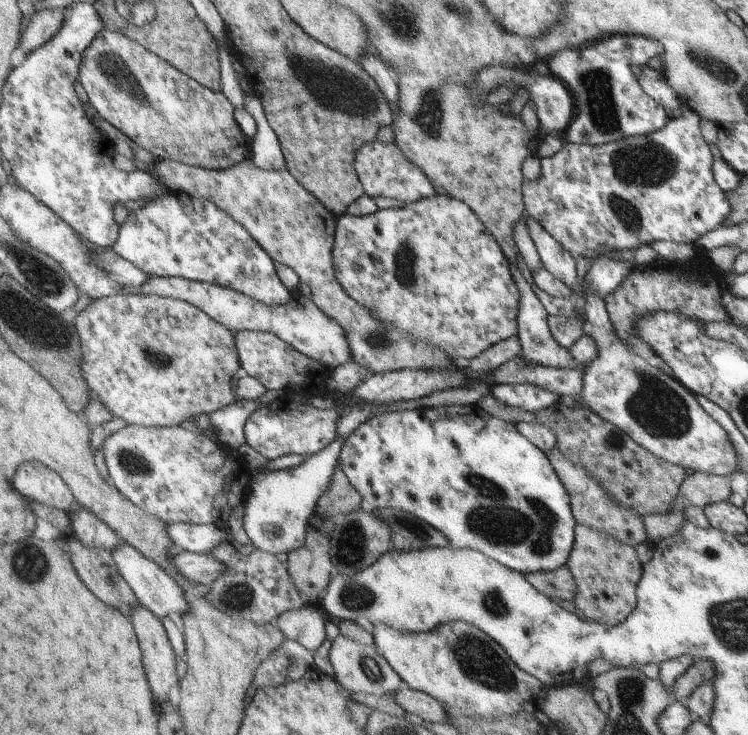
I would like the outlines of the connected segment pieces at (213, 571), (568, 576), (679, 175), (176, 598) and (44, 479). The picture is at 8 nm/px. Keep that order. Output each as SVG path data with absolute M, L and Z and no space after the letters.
M177 551L170 556L170 562L174 564L176 572L180 572L184 578L204 586L212 585L224 570L224 564L208 553L194 554L188 551Z
M566 565L554 571L528 573L526 578L552 602L575 603L575 580Z
M682 103L680 107L682 114L678 118L672 118L670 122L662 130L652 132L648 136L630 136L630 138L622 138L616 142L591 146L588 144L563 143L562 149L558 150L554 156L550 158L540 159L540 176L538 180L525 179L523 184L523 204L526 208L525 213L540 224L547 234L550 234L563 248L572 253L575 257L596 258L600 254L608 254L612 250L635 250L642 244L653 244L657 241L671 241L681 244L694 244L699 241L704 234L711 233L724 224L724 218L728 218L732 214L732 204L728 202L728 196L722 194L722 190L718 188L718 184L712 178L712 154L710 148L703 138L702 127L700 126L701 118L692 111L687 105Z
M124 543L113 554L116 558L116 563L122 572L122 575L132 588L132 592L139 599L139 603L152 611L160 620L163 618L171 618L173 621L180 623L182 616L190 612L190 604L180 588L180 584L176 582L170 574L167 574L158 563L154 563L152 560L146 558L138 550L132 547L132 544Z
M26 462L20 466L13 486L30 502L56 506L69 515L76 510L75 492L67 484L62 475L42 462Z

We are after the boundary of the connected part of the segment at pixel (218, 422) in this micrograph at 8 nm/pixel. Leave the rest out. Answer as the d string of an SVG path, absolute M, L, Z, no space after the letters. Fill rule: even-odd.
M236 398L236 402L232 402L228 409L220 410L216 415L210 414L208 416L210 424L216 428L215 435L220 442L232 446L232 449L238 449L240 444L245 444L244 426L261 406L259 398L257 400Z

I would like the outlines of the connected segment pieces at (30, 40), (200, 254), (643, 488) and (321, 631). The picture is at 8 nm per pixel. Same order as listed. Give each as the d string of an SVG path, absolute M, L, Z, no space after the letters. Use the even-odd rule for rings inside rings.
M44 8L33 11L29 23L23 32L23 41L20 49L24 54L32 54L36 50L46 46L66 24L64 11L59 8Z
M166 190L144 208L130 211L121 228L120 240L114 249L150 277L181 277L218 284L270 307L284 306L294 296L284 286L278 266L260 242L210 200Z
M492 393L486 394L484 398L477 402L477 406L484 410L484 412L488 412L488 414L492 414L492 416L496 416L496 418L502 418L504 422L510 423L525 423L529 424L534 422L534 424L540 424L540 426L546 426L546 428L552 428L554 432L556 432L556 438L558 438L558 442L556 442L555 446L558 446L558 450L566 456L566 458L570 458L572 462L574 462L575 466L584 466L586 470L588 470L588 474L592 474L594 478L596 478L596 482L600 482L600 484L604 484L604 488L606 488L606 492L620 504L620 506L624 506L624 508L635 508L636 512L640 514L640 516L647 517L648 514L672 514L672 510L674 510L674 502L676 502L676 498L678 498L678 494L680 493L680 486L683 486L683 483L688 479L688 470L683 468L682 466L678 466L676 462L668 462L667 459L659 458L658 455L651 454L650 451L646 450L642 446L639 446L638 443L635 442L634 439L631 439L631 436L627 434L626 431L619 430L618 427L614 426L610 422L606 422L606 420L602 420L598 414L594 414L592 410L588 410L588 408L582 408L582 406L576 406L576 408L568 408L568 406L564 406L564 404L559 401L550 406L550 408L546 408L546 410L538 410L538 412L528 412L528 410L522 410L522 408L510 408L510 406L506 406L506 404L502 404L500 400L496 400Z
M308 604L305 608L288 610L287 613L280 614L275 624L289 640L298 642L312 654L327 638L326 622L320 610Z

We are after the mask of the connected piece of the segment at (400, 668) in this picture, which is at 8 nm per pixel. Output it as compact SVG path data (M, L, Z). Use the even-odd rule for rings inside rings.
M448 622L444 626L436 626L436 630L418 632L418 634L395 630L386 624L377 624L374 625L372 636L380 654L399 672L407 687L422 691L445 704L459 707L466 715L500 718L524 710L535 713L543 709L548 688L538 678L521 670L494 639L468 622Z

